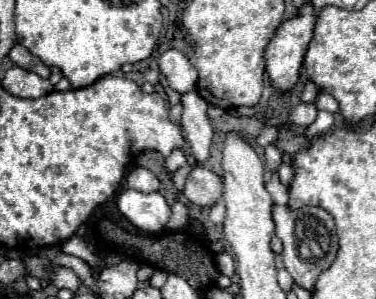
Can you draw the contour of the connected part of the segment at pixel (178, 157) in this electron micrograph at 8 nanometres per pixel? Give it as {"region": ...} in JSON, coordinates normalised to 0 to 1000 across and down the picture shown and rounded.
{"region":[[[479,495],[457,502],[457,515],[441,528],[441,562],[452,569],[452,582],[463,582],[489,548],[495,548],[495,522],[489,522],[489,502],[479,502]]]}

